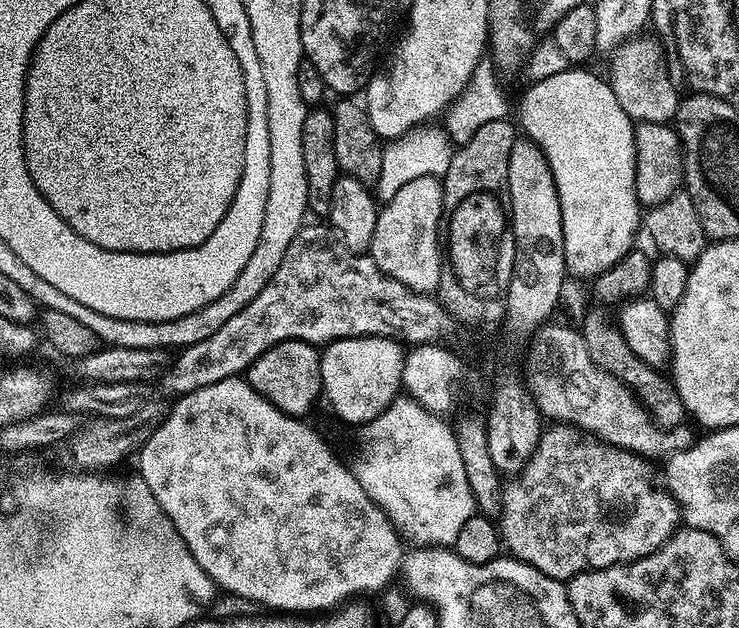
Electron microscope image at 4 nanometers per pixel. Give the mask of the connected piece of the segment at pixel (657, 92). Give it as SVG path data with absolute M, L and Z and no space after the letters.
M633 39L611 53L612 76L610 83L614 90L614 98L618 98L618 106L626 110L633 122L654 122L667 124L675 121L678 95L673 77L668 75L668 66L664 49L655 39Z

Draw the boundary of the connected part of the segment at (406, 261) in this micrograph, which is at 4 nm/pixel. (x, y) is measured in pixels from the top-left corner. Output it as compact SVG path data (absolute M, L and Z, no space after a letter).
M427 176L406 182L392 200L378 211L370 255L385 274L415 292L432 294L446 276L442 255L442 221L445 219L444 185L441 177Z

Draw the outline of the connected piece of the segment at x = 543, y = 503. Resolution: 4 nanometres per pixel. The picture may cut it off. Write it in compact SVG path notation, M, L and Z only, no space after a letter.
M556 422L548 427L541 431L538 446L523 472L509 479L500 494L500 538L515 559L524 560L550 578L567 582L583 572L629 564L657 552L681 527L675 498L663 487L652 485L644 465L647 463L641 457L596 438L585 438L570 424Z

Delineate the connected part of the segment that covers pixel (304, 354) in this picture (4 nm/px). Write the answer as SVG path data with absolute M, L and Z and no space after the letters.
M287 340L262 354L253 362L246 373L248 385L262 398L269 400L278 410L287 416L307 417L307 412L322 396L322 374L320 373L320 357L317 345L307 344L301 340Z

